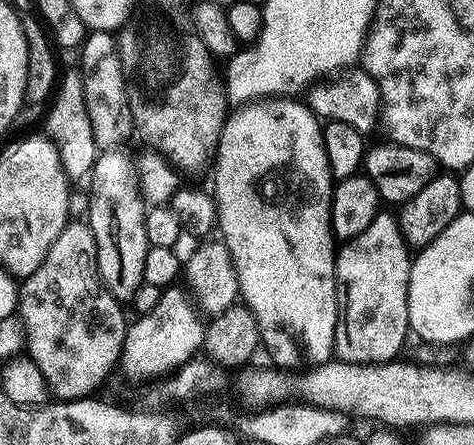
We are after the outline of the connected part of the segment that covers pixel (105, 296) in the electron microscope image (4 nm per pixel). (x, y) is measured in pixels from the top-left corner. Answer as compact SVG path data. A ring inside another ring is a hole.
M70 221L63 233L55 237L43 265L35 269L20 284L16 314L23 332L23 347L30 359L39 365L39 373L47 381L50 392L58 400L88 399L105 383L112 371L118 370L125 340L127 318L121 312L122 304L101 283L97 268L97 246L88 222Z

